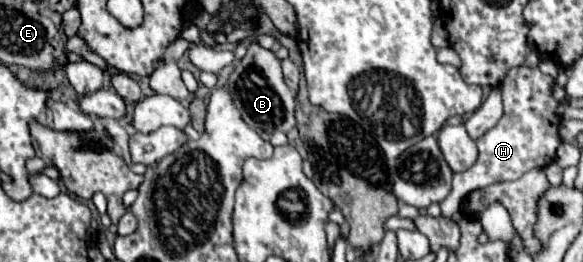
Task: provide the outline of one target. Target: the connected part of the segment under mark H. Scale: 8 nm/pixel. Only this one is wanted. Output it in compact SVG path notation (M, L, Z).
M519 66L509 70L501 82L505 114L497 126L477 140L477 148L481 150L477 162L469 170L453 174L451 194L441 202L443 216L451 218L455 212L459 212L463 198L477 188L485 188L503 180L517 180L531 168L545 168L547 164L555 162L555 152L561 140L557 114L559 102L553 98L553 84L555 80L549 74L543 74L539 68Z

